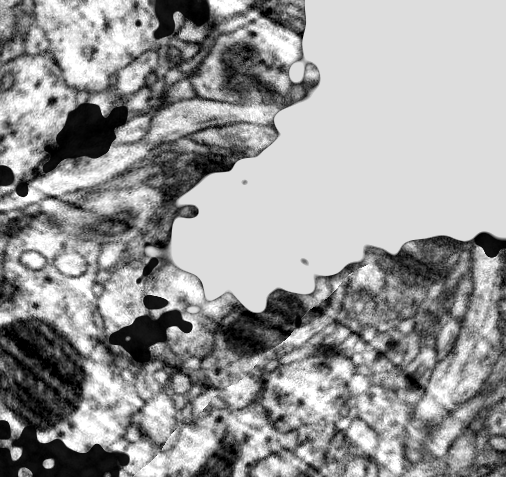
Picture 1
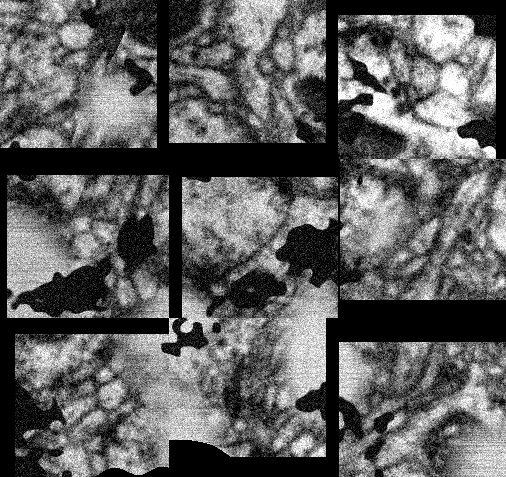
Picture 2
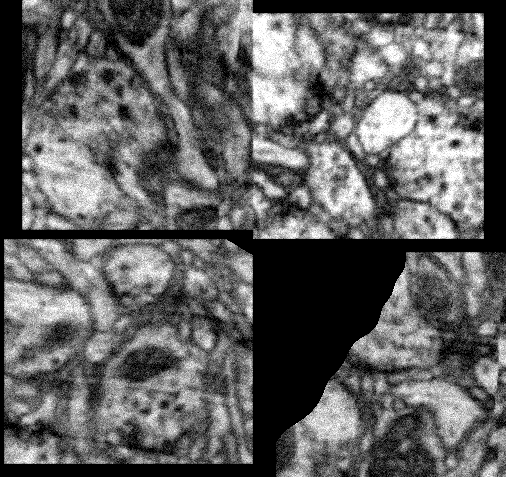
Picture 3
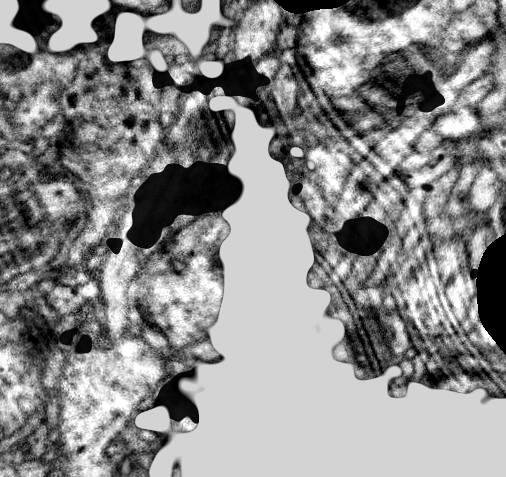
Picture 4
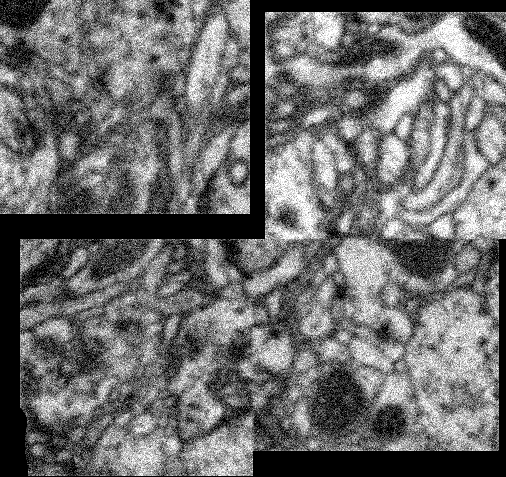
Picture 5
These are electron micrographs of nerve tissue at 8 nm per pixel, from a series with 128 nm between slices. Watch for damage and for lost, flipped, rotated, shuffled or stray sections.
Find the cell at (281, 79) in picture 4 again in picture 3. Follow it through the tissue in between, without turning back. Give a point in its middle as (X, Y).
(458, 411)

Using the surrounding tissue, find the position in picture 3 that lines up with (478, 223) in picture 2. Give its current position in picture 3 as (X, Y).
(231, 284)

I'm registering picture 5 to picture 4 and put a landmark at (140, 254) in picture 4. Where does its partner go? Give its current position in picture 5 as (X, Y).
(202, 188)

